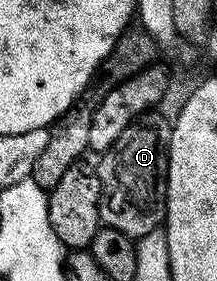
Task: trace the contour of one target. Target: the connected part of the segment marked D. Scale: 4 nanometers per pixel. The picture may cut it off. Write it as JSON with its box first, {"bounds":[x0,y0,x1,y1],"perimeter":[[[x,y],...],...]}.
{"bounds":[96,112,172,240],"perimeter":[[[159,112],[142,114],[116,140],[111,150],[105,151],[96,162],[100,176],[100,216],[102,225],[116,228],[129,238],[139,240],[159,229],[166,220],[166,177],[170,159],[172,122]]]}

